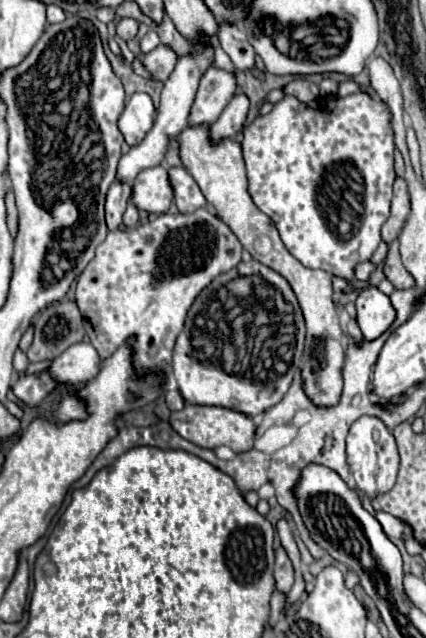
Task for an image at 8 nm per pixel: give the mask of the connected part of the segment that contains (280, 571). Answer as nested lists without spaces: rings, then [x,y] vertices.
[[[284,548],[276,550],[276,566],[274,566],[274,580],[276,580],[276,588],[282,594],[288,594],[292,584],[294,584],[294,570],[292,564],[284,552]]]

